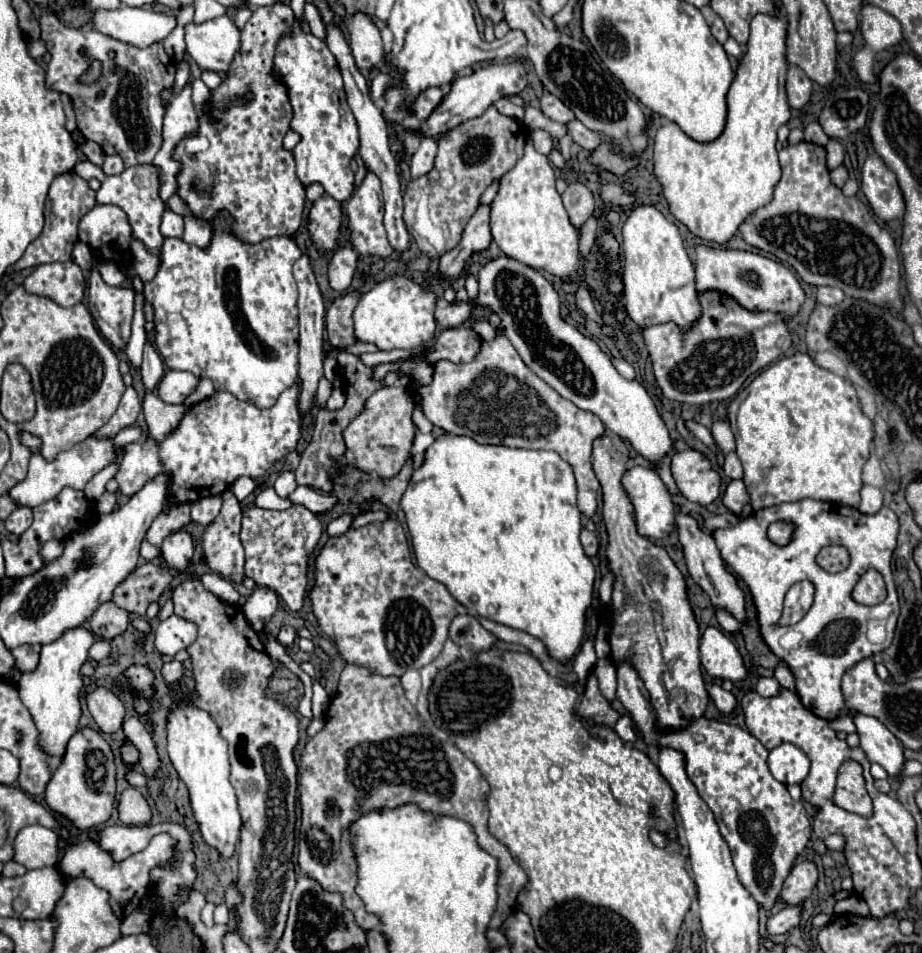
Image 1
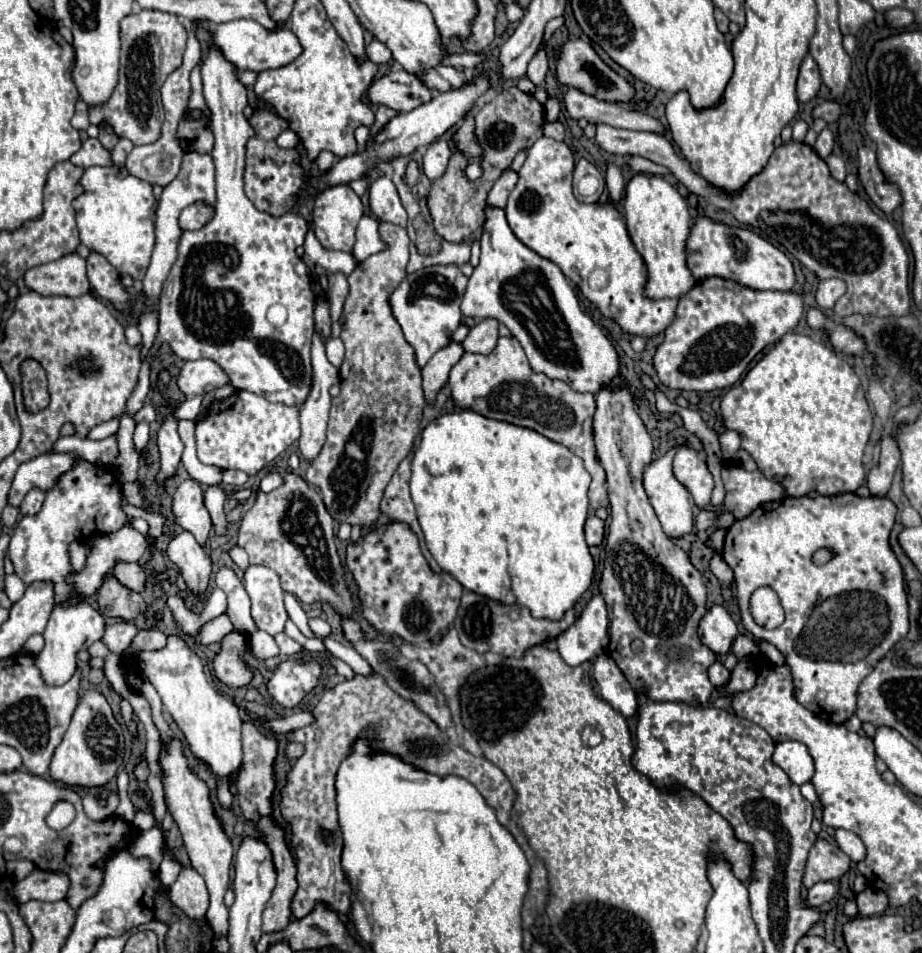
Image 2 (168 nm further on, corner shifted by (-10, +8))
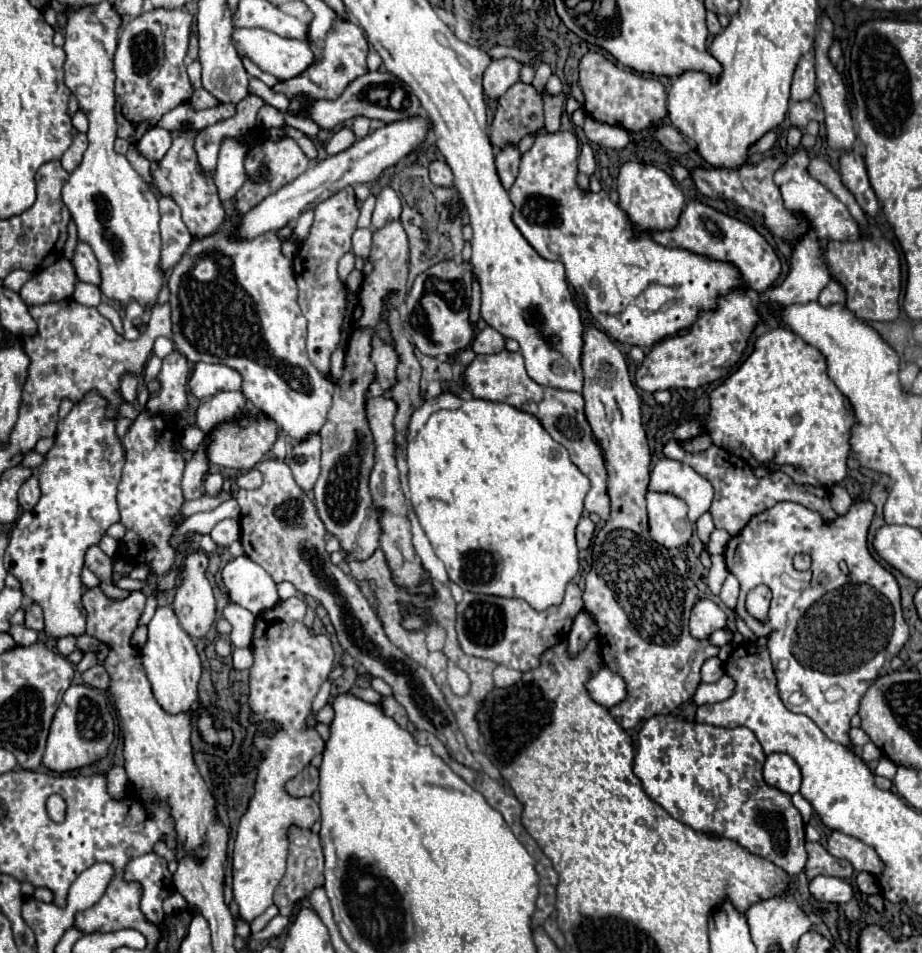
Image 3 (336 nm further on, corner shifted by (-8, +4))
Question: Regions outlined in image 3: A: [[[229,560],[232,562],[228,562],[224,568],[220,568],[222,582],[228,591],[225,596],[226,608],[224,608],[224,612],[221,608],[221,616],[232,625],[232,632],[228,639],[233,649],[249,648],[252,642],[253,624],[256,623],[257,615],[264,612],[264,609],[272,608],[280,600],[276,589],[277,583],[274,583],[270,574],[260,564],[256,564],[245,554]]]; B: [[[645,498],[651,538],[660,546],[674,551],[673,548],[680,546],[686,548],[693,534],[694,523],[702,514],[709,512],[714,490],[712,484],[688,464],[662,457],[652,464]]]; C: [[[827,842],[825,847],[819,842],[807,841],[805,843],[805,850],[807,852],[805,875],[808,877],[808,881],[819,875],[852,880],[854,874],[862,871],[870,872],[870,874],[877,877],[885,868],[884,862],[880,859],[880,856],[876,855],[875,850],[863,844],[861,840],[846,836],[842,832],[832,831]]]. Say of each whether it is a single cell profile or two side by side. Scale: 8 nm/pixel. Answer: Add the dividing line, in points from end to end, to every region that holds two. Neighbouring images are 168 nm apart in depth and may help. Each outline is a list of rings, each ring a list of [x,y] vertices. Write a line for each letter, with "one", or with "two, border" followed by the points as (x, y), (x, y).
A: two, border (227, 602), (237, 603), (256, 616)
B: two, border (647, 491), (665, 491), (679, 497), (685, 503), (687, 518), (693, 524)
C: two, border (825, 847), (831, 855), (846, 859), (854, 868), (855, 873)

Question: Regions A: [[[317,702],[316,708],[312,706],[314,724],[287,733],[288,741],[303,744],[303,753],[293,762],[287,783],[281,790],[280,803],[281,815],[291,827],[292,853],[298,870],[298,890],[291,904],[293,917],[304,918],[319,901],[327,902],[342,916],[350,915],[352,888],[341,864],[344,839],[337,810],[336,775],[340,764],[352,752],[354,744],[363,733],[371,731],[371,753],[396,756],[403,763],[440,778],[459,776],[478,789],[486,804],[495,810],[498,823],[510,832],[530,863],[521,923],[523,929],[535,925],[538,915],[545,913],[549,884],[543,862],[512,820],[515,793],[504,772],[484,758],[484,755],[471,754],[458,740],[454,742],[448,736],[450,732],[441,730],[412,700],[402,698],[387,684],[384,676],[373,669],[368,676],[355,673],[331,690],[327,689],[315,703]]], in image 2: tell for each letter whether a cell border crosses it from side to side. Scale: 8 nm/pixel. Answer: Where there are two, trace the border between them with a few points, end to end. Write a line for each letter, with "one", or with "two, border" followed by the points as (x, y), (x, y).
A: one

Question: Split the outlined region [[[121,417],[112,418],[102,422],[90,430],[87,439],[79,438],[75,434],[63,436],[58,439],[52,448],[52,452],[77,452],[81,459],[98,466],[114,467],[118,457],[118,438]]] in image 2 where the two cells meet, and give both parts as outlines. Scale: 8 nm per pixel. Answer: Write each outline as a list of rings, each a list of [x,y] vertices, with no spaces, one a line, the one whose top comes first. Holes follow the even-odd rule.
[[[121,417],[112,418],[107,420],[107,422],[102,422],[90,430],[90,433],[87,436],[89,440],[103,440],[108,438],[108,436],[116,435],[120,429],[120,419]]]
[[[75,434],[61,435],[61,438],[54,444],[52,452],[77,452],[81,459],[98,466],[98,468],[112,468],[119,453],[118,438],[113,435],[103,440],[94,441],[79,438]]]

